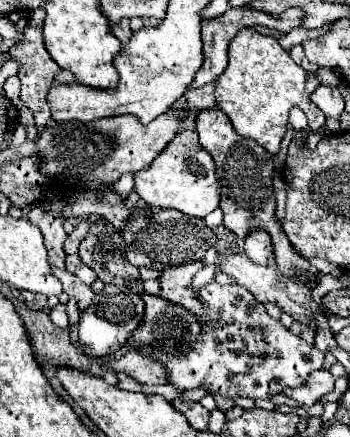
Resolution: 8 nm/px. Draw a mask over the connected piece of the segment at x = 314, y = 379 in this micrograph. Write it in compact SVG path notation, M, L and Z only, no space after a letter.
M320 368L316 372L312 372L306 382L300 388L286 388L282 394L296 400L298 404L306 404L312 406L314 402L318 402L324 394L334 390L334 378L328 370Z

